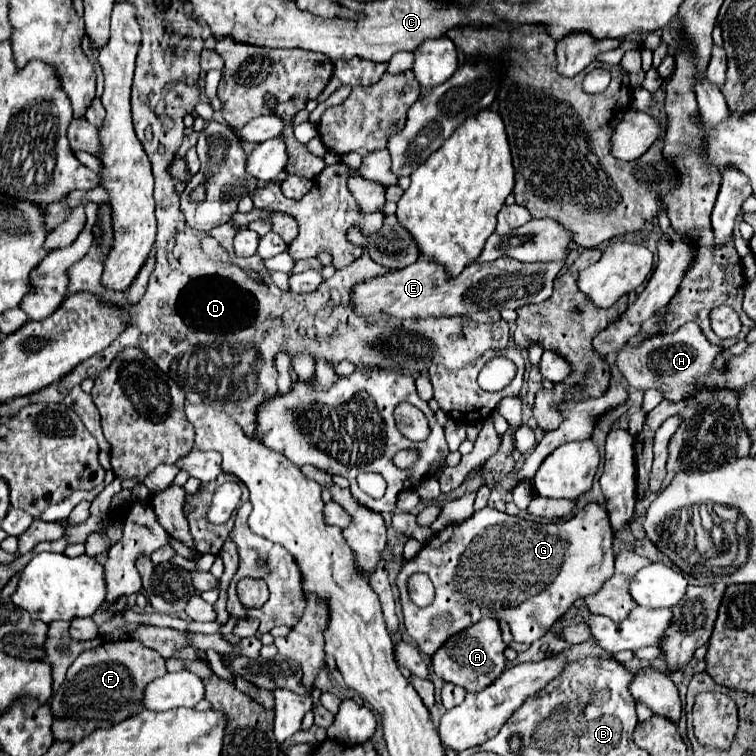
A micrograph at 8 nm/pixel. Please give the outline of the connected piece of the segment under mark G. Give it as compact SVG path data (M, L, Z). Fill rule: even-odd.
M589 503L567 521L545 525L485 507L469 519L435 533L417 557L403 565L397 575L397 589L405 631L431 657L451 635L465 631L483 617L507 621L513 641L531 645L577 599L599 593L613 571L613 533L603 505ZM417 571L427 573L435 585L433 605L417 607L407 595L407 577Z

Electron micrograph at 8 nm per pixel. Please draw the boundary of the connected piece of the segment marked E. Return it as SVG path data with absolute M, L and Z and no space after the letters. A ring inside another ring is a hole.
M419 257L413 265L403 267L399 271L387 271L379 277L369 277L351 289L351 303L359 315L391 315L397 319L427 319L427 317L453 317L453 315L469 315L477 311L489 311L489 309L517 309L529 303L541 303L545 301L553 291L553 279L559 275L565 263L549 261L549 263L521 263L517 259L495 259L491 263L471 263L457 279L447 279L443 267L437 263L431 263L425 257Z

